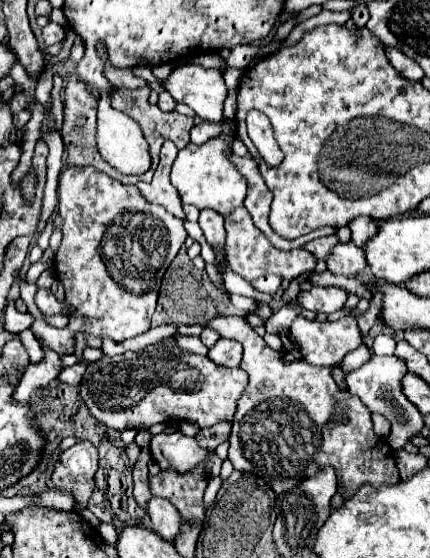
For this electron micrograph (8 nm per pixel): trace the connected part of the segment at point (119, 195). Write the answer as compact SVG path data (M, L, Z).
M71 166L59 176L59 216L63 220L61 232L63 240L55 256L57 278L65 288L65 302L69 304L71 320L63 330L47 326L43 320L37 320L31 330L41 338L45 346L55 350L59 356L75 352L75 334L83 332L89 348L101 350L103 336L113 342L123 342L125 338L135 338L151 328L151 316L157 304L159 286L165 270L177 256L183 246L187 232L183 222L173 214L165 212L159 204L147 202L135 186L125 186L95 168L77 168Z

